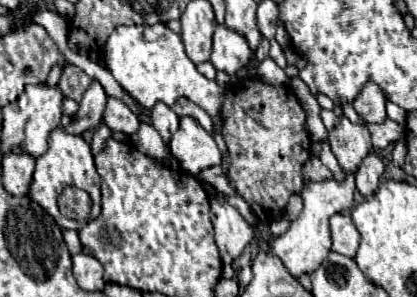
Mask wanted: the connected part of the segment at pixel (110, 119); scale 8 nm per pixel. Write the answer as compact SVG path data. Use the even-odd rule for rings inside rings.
M108 99L106 111L104 111L104 123L112 129L112 131L120 131L126 135L134 135L140 127L138 117L118 99Z

